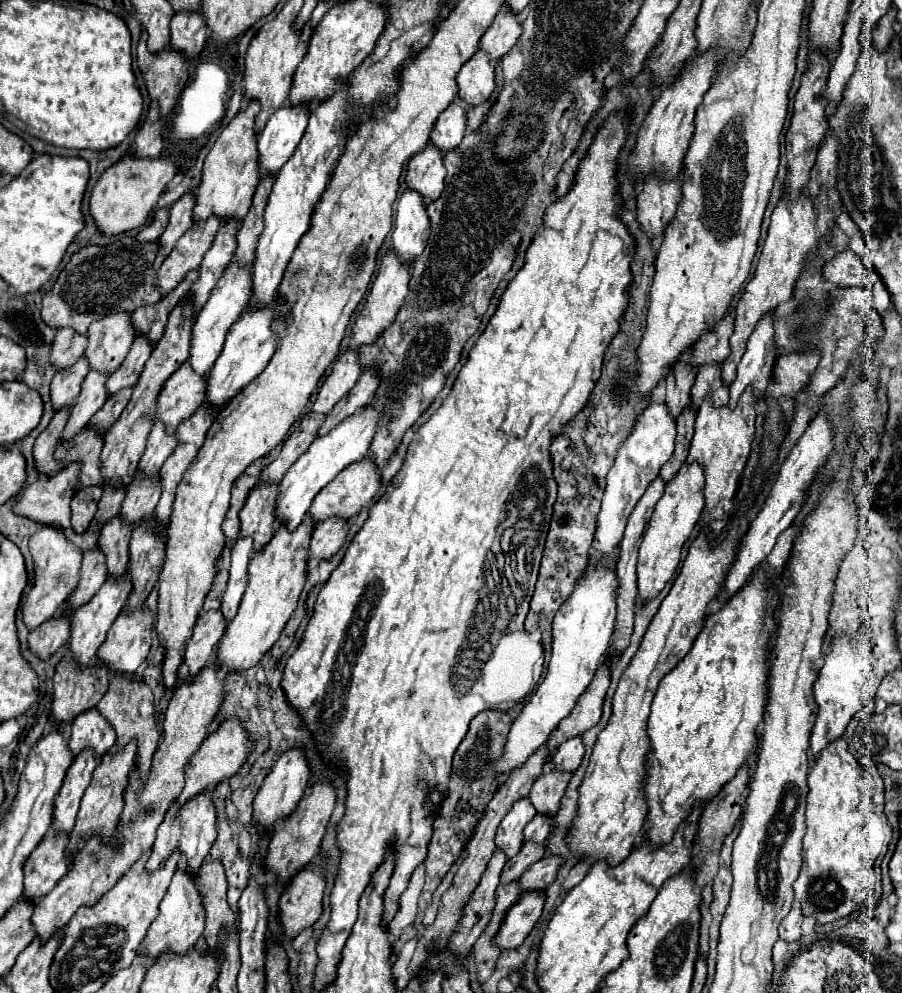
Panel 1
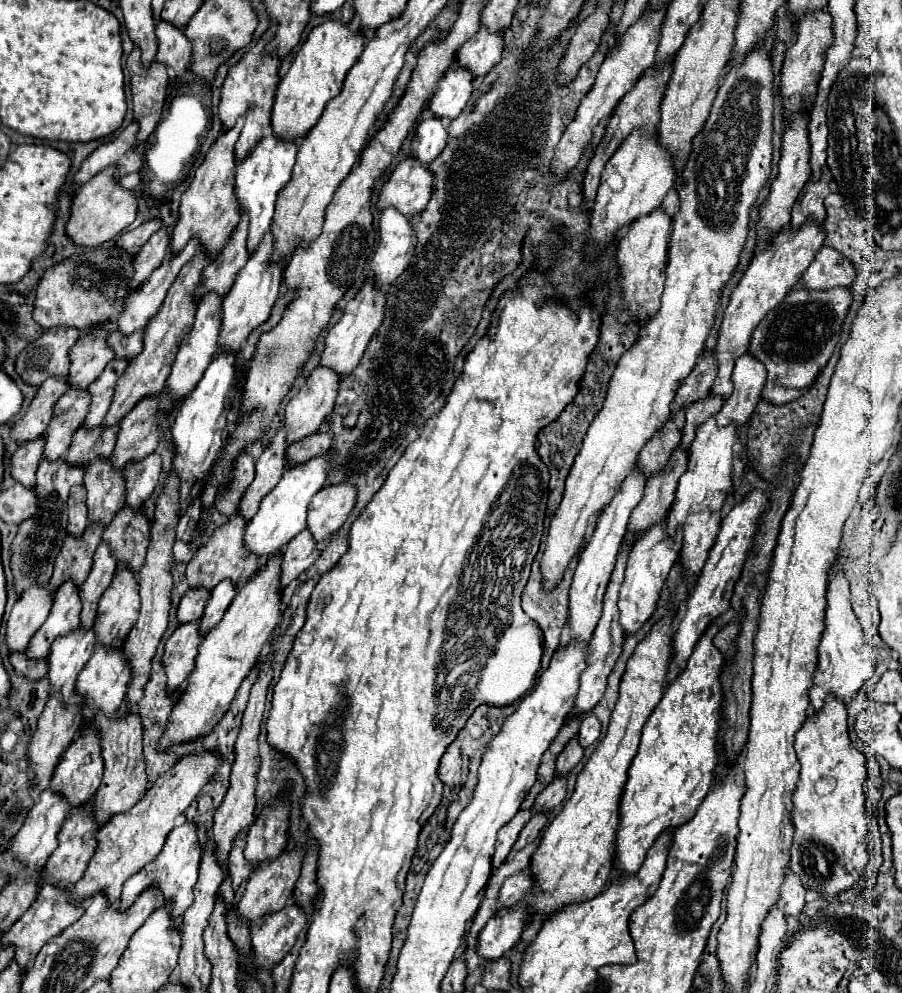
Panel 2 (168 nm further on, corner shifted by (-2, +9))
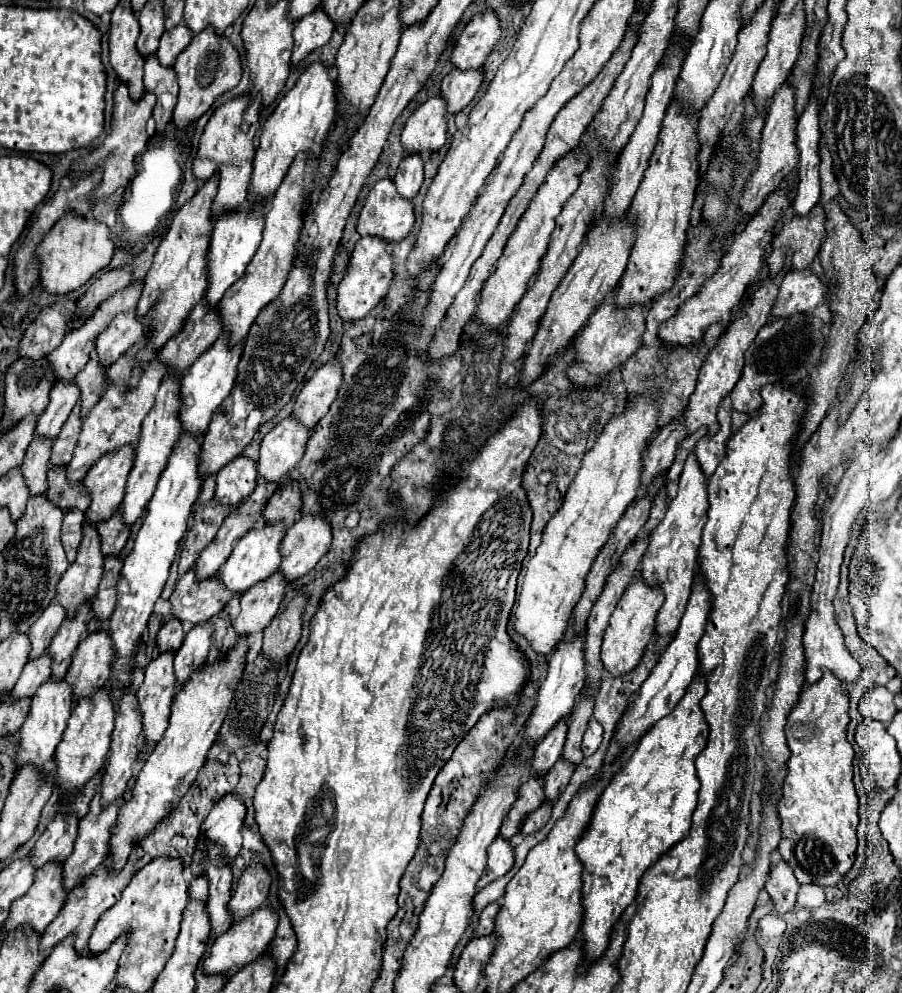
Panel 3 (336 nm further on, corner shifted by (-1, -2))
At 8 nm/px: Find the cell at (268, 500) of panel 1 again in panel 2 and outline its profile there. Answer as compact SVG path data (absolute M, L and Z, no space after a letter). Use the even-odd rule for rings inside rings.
M235 515L225 525L215 529L215 533L201 543L201 547L197 549L197 553L187 563L187 569L185 569L189 587L193 587L193 589L199 587L199 589L211 591L223 579L229 579L237 587L237 585L245 585L249 581L249 577L255 575L257 557L247 557L247 553L243 553L243 527L245 525L247 525L247 521L243 521L243 517L239 517L239 515Z

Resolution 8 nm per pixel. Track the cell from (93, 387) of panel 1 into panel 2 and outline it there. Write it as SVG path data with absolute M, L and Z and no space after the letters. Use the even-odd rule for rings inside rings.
M69 389L53 407L53 419L49 427L41 433L45 439L43 457L49 461L57 461L67 453L67 445L71 443L73 433L79 429L89 409L89 393L79 389Z

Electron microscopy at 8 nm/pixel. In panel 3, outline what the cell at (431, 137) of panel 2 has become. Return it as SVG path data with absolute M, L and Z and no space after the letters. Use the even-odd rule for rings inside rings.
M410 152L398 166L394 176L396 188L404 198L414 198L424 180L424 160L420 152Z

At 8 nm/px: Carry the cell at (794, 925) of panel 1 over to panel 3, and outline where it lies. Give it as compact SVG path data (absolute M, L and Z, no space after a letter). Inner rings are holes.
M780 862L776 868L770 870L770 878L766 882L766 890L774 902L774 910L778 914L786 914L794 908L796 904L796 894L798 894L798 880L792 872L792 868L786 862Z

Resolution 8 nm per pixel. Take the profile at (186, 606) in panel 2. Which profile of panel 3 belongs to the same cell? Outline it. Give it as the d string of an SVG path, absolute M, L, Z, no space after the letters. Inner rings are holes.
M168 620L156 638L160 652L168 652L168 650L178 650L184 642L184 630L182 630L182 622L180 620Z

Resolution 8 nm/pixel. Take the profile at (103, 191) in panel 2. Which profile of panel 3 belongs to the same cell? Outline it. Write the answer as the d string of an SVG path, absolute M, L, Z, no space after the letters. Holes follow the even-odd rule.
M66 212L54 228L44 236L42 246L38 248L40 256L40 284L52 294L68 294L80 288L88 278L92 278L98 270L108 266L114 256L116 244L110 238L112 230L94 218L86 218L76 212Z

